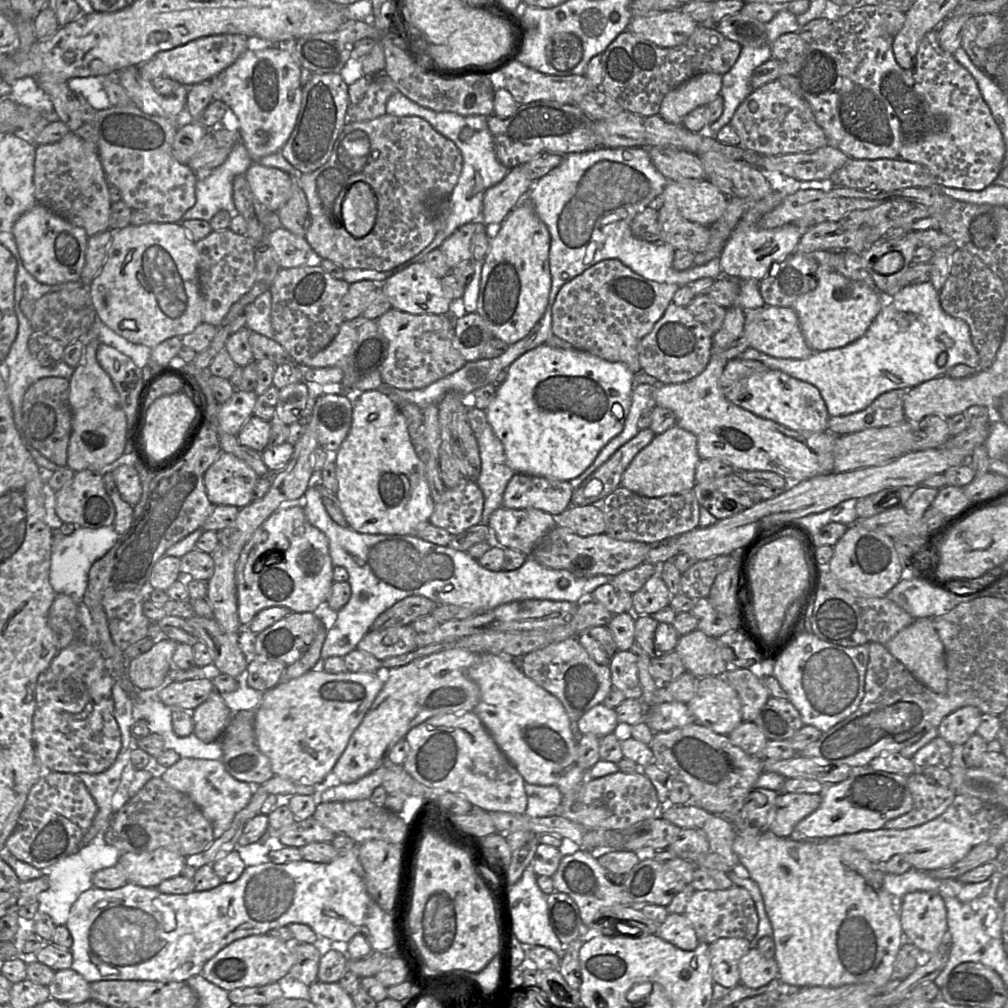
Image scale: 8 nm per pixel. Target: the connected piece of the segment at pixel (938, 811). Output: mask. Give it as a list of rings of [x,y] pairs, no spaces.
[[[920,771],[907,776],[913,798],[912,809],[884,824],[884,829],[907,829],[920,826],[940,816],[953,802],[956,793],[952,788],[929,783]]]

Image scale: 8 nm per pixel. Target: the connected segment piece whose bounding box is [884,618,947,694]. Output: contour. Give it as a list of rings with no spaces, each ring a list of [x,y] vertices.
[[[931,618],[915,619],[912,624],[898,632],[884,646],[926,687],[938,694],[944,694],[947,691],[944,646],[933,626]]]

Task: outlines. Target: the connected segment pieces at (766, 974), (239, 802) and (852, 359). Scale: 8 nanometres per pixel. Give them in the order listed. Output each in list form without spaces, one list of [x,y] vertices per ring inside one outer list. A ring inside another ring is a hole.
[[[751,948],[739,961],[740,983],[748,988],[760,988],[779,978],[774,958],[765,957],[757,948]]]
[[[181,758],[160,776],[174,789],[187,795],[213,827],[214,838],[227,831],[235,817],[250,801],[254,787],[233,778],[220,760]]]
[[[930,281],[903,287],[885,302],[866,333],[844,347],[813,352],[805,359],[772,357],[749,347],[738,357],[760,361],[770,369],[814,385],[820,391],[830,416],[864,410],[885,392],[914,388],[945,375],[958,364],[980,369],[980,358],[972,343],[969,325],[942,309],[940,291]],[[944,337],[952,339],[953,344],[946,345]],[[942,352],[947,354],[947,360],[939,366],[937,357]]]

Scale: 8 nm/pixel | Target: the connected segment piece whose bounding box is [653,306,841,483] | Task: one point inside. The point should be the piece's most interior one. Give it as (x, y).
(724, 430)

